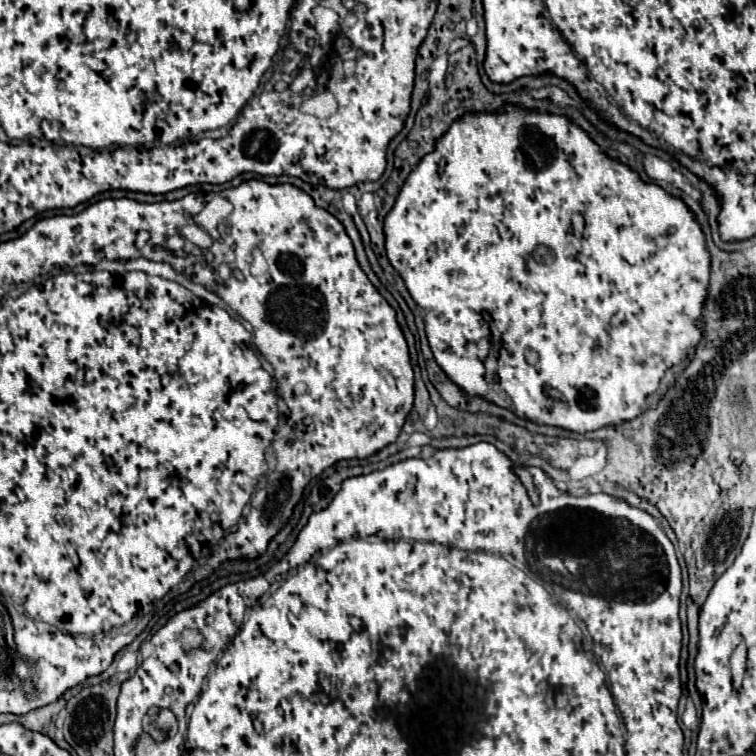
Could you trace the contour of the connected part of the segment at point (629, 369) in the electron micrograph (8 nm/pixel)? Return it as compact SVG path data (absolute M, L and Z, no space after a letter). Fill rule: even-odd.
M506 105L498 113L470 113L470 117L454 121L446 137L438 141L434 153L426 155L420 165L408 175L396 199L396 205L384 221L384 235L386 255L390 263L402 275L414 301L422 309L426 309L426 335L436 363L470 397L486 397L488 401L494 401L496 405L514 411L518 417L526 417L536 423L560 425L576 433L586 433L634 419L638 413L658 405L658 399L664 397L666 389L674 383L674 377L682 373L694 353L694 347L702 337L698 319L710 277L710 255L706 251L704 233L694 213L682 203L682 199L672 197L654 183L644 183L630 167L606 157L600 147L564 115L536 113L522 107ZM484 313L492 317L504 339L504 347L498 351L498 391L484 379L484 361L488 357L490 337L490 325L484 319ZM532 347L534 351L540 351L540 367L530 365L524 359L524 353Z

